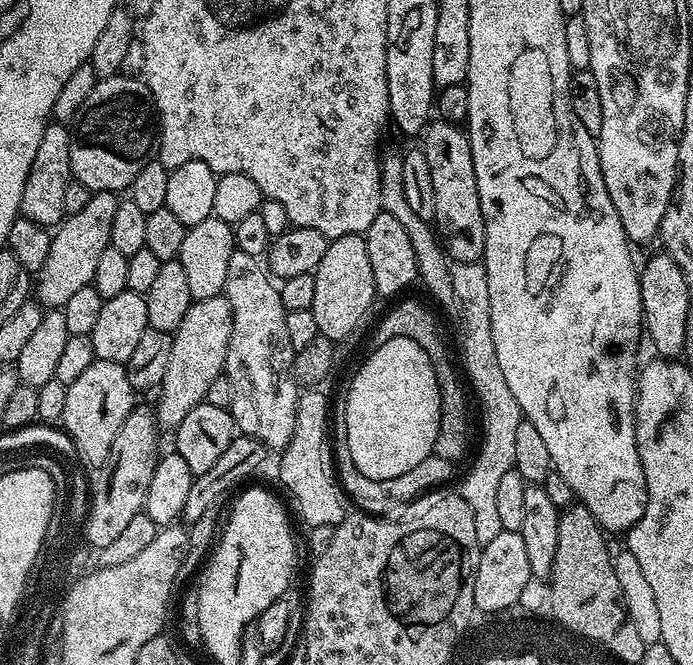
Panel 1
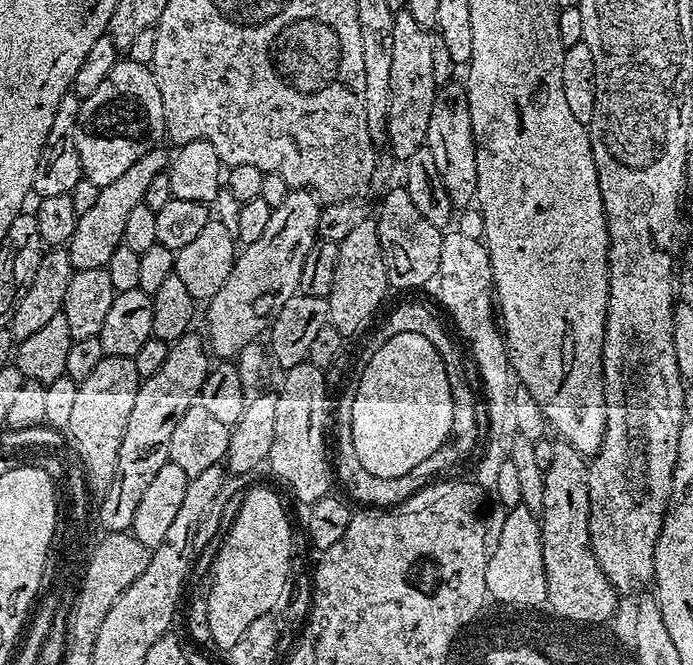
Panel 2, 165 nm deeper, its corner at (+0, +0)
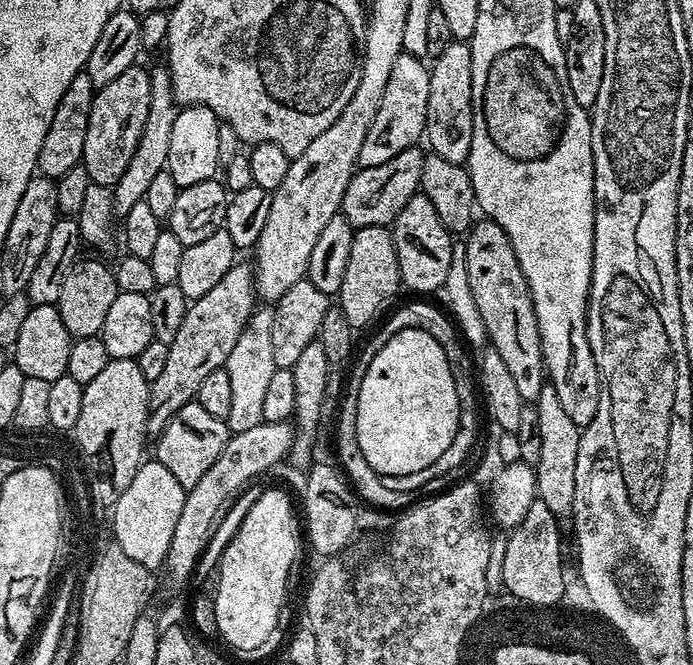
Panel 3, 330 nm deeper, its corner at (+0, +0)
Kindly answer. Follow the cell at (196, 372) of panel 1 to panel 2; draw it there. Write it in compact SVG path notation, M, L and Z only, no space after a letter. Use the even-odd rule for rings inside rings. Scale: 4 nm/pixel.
M311 190L289 191L287 198L272 209L270 223L258 242L250 242L239 249L234 266L230 270L230 278L226 278L222 290L214 294L214 298L207 301L208 308L208 336L206 344L211 355L216 358L235 358L247 344L259 341L272 327L272 320L290 302L292 296L300 292L302 278L302 262L306 262L306 254L310 254L314 241L317 239L318 218L322 204L315 192Z

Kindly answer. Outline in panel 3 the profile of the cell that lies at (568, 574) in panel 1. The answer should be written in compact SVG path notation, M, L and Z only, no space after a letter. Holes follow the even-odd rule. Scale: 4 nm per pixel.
M545 382L540 396L534 401L538 410L538 431L542 433L542 451L538 453L538 462L534 465L536 473L536 494L557 518L568 518L574 506L574 469L578 467L578 442L581 425L566 414L558 398L558 390L554 390L551 382Z

